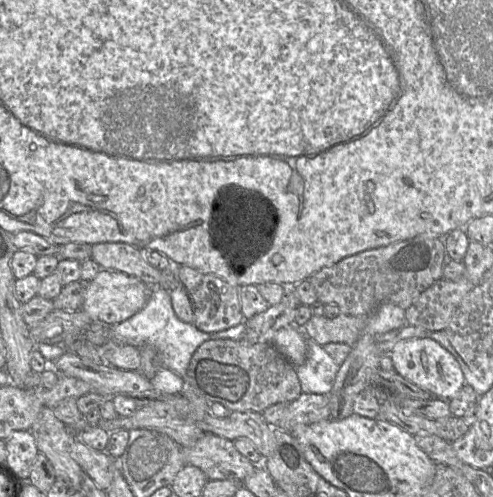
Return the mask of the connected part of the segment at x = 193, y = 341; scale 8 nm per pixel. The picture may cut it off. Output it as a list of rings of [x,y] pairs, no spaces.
[[[153,287],[150,298],[138,313],[121,323],[110,326],[109,330],[112,344],[135,347],[151,345],[156,348],[162,357],[163,368],[150,381],[153,388],[163,394],[183,392],[186,385],[182,377],[186,375],[195,351],[213,336],[213,333],[203,332],[192,323],[181,321],[172,308],[170,292],[161,287]]]

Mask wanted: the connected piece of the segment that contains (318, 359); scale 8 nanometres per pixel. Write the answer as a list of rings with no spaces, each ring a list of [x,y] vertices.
[[[308,339],[306,361],[296,367],[302,392],[329,395],[339,367],[323,346]]]

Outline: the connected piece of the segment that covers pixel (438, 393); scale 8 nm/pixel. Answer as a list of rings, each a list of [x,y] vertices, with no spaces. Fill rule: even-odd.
[[[410,338],[399,341],[390,357],[393,369],[405,379],[429,391],[434,397],[452,399],[465,384],[463,372],[455,357],[431,338]]]

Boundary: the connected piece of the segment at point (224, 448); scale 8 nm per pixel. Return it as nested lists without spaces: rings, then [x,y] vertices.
[[[205,433],[194,445],[183,447],[183,459],[186,465],[199,467],[209,480],[244,481],[256,467],[237,450],[233,441],[212,433]]]

